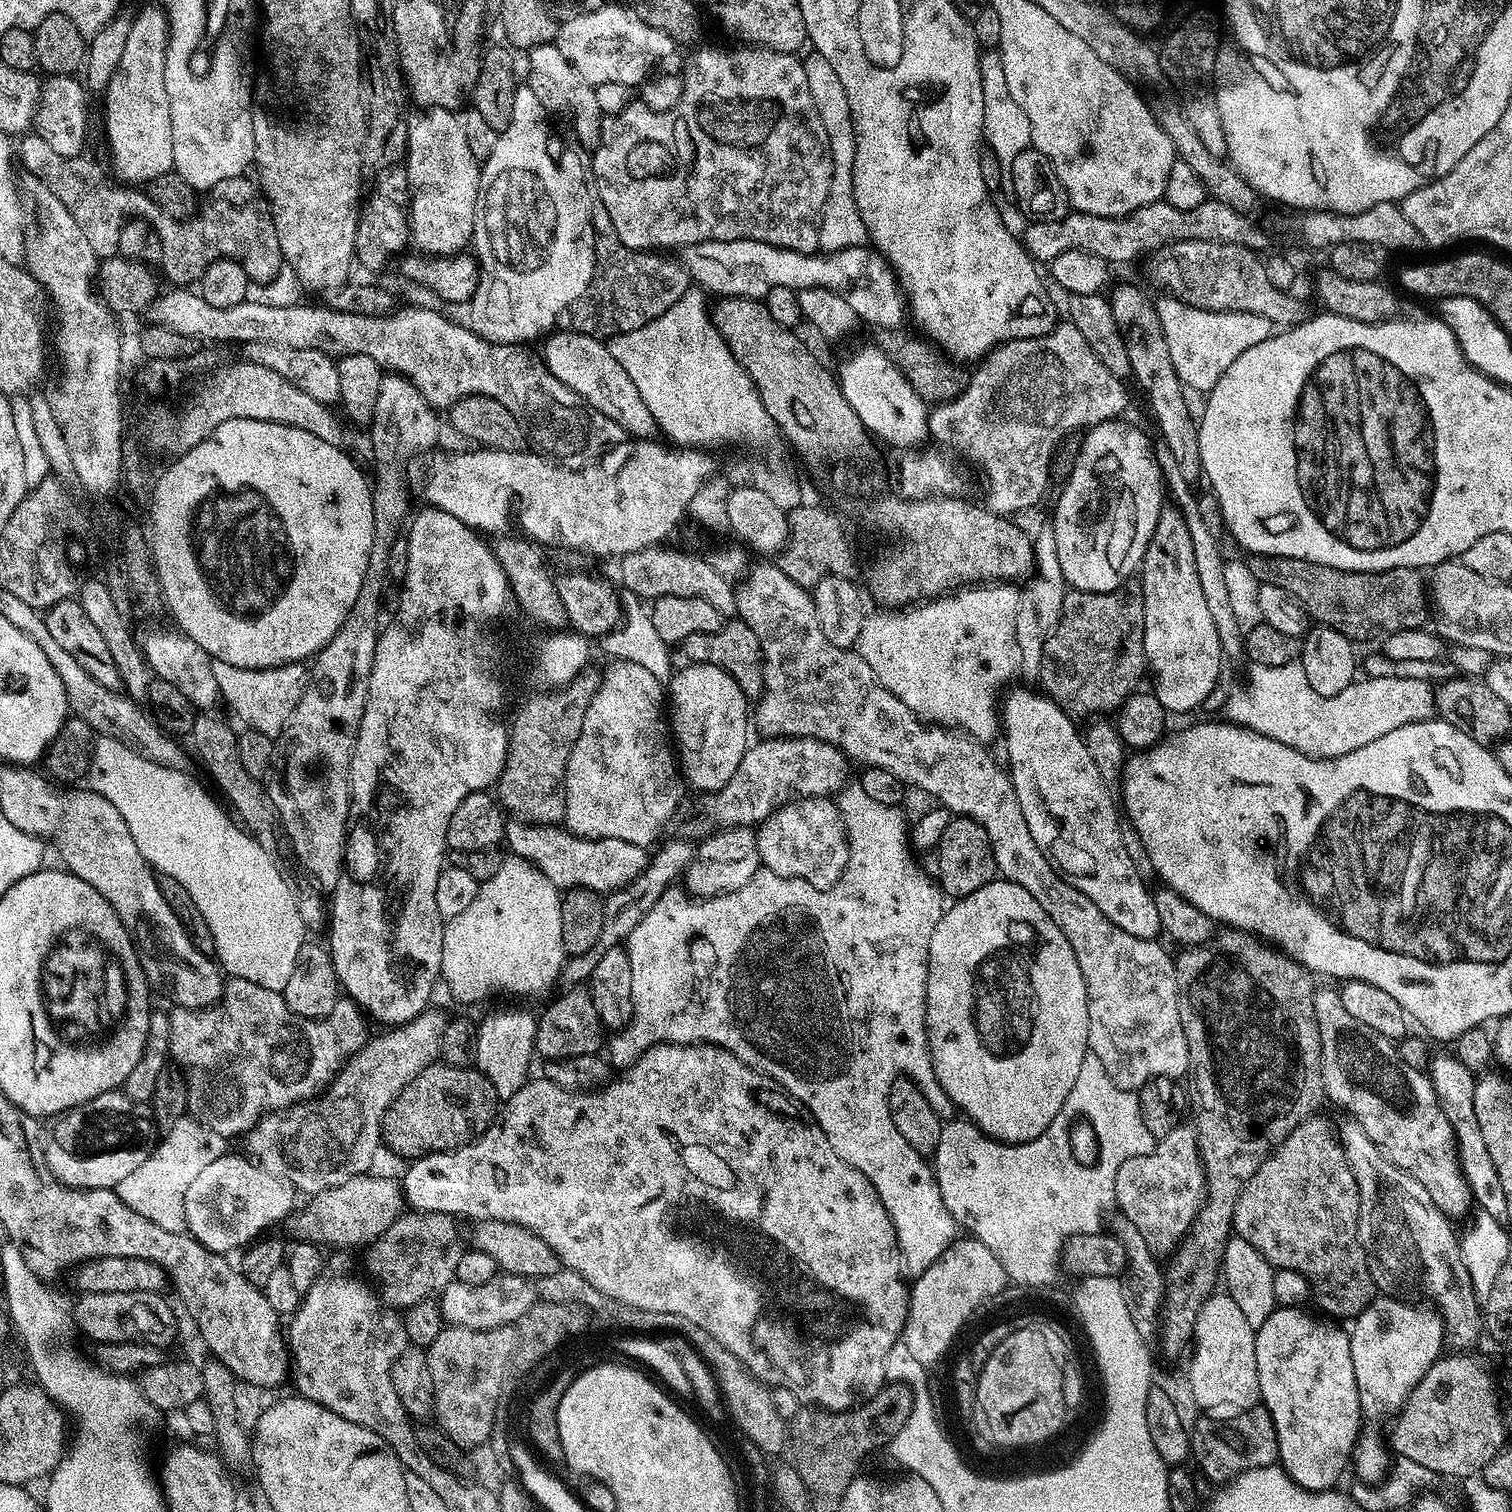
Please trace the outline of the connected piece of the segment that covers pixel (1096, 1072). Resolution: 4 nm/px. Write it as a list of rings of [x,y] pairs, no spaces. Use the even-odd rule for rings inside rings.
[[[1091,1050],[1083,1056],[1081,1069],[1063,1104],[1063,1110],[1057,1113],[1054,1121],[1038,1138],[1008,1144],[988,1136],[971,1120],[956,1117],[947,1119],[941,1125],[938,1146],[932,1153],[933,1172],[939,1193],[942,1194],[944,1209],[955,1218],[957,1225],[968,1228],[975,1239],[989,1246],[1008,1276],[1030,1283],[1046,1282],[1054,1276],[1054,1260],[1062,1238],[1101,1231],[1104,1214],[1116,1199],[1114,1178],[1117,1177],[1117,1166],[1129,1156],[1143,1155],[1144,1148],[1153,1147],[1156,1141],[1142,1121],[1139,1095],[1122,1090],[1106,1073],[1106,1066],[1098,1055]],[[1073,1116],[1088,1121],[1099,1143],[1099,1154],[1090,1165],[1077,1162],[1073,1156],[1070,1122]]]

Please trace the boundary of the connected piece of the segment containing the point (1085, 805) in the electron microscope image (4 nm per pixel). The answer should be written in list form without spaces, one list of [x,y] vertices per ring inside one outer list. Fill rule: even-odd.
[[[1032,686],[1016,687],[1009,687],[1002,696],[1002,741],[1008,747],[1006,771],[1018,794],[1018,806],[1022,806],[1022,814],[1026,814],[1026,826],[1030,826],[1034,842],[1038,842],[1048,855],[1056,871],[1075,888],[1082,890],[1082,894],[1086,894],[1086,898],[1090,898],[1090,902],[1094,902],[1094,906],[1098,906],[1098,910],[1102,910],[1114,926],[1126,930],[1126,934],[1156,940],[1162,929],[1155,898],[1140,877],[1141,869],[1130,862],[1126,846],[1122,846],[1122,816],[1117,801],[1116,804],[1112,801],[1113,789],[1104,781],[1102,774],[1098,774],[1098,766],[1094,766],[1094,758],[1090,758],[1090,750],[1086,750],[1084,745],[1081,729],[1076,729],[1072,725],[1073,717],[1043,691],[1035,687],[1032,689]]]

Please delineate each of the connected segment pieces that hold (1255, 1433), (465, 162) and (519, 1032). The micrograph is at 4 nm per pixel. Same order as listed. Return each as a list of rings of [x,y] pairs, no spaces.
[[[1257,1406],[1248,1411],[1237,1411],[1229,1415],[1229,1420],[1215,1420],[1212,1414],[1201,1415],[1201,1420],[1191,1429],[1191,1455],[1196,1464],[1212,1480],[1227,1482],[1240,1472],[1251,1468],[1264,1468],[1276,1464],[1280,1451],[1276,1426],[1272,1415],[1264,1406]]]
[[[424,106],[411,111],[407,126],[407,150],[404,153],[404,167],[407,172],[410,201],[410,234],[413,245],[429,255],[455,255],[471,243],[476,226],[477,198],[480,196],[481,163],[472,154],[467,132],[461,117],[453,110],[438,106]]]
[[[504,1008],[501,1012],[492,1012],[480,1024],[480,1029],[474,1032],[474,1064],[479,1071],[492,1083],[495,1095],[500,1098],[513,1096],[529,1079],[528,1067],[532,1064],[536,1047],[537,1017],[531,1016],[524,1008]]]

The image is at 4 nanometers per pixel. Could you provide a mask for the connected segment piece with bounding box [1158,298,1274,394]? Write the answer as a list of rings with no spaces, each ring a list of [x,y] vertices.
[[[1167,299],[1158,304],[1162,330],[1165,331],[1174,370],[1188,390],[1197,388],[1201,394],[1211,392],[1218,378],[1230,368],[1230,362],[1234,362],[1238,354],[1250,350],[1250,346],[1258,346],[1258,342],[1274,332],[1271,322],[1258,314],[1211,312],[1205,308],[1190,306],[1182,300]]]

